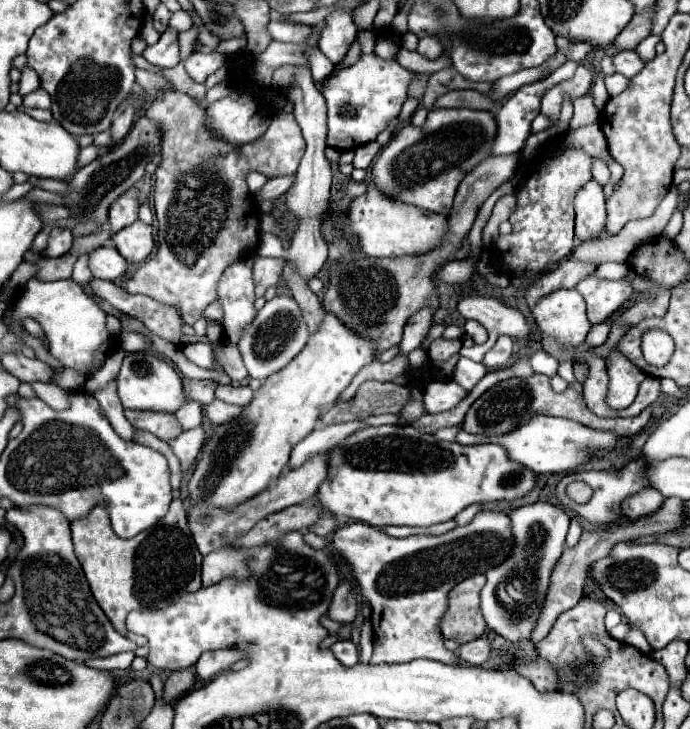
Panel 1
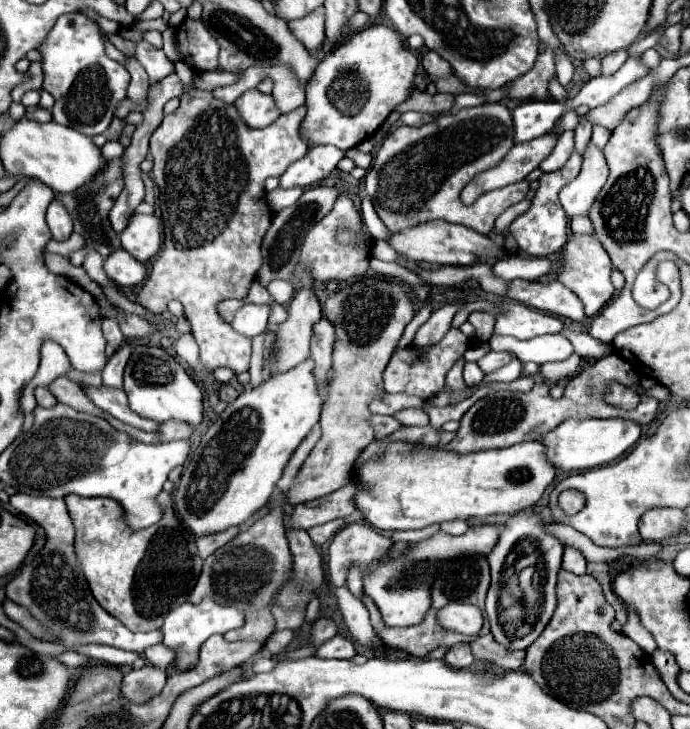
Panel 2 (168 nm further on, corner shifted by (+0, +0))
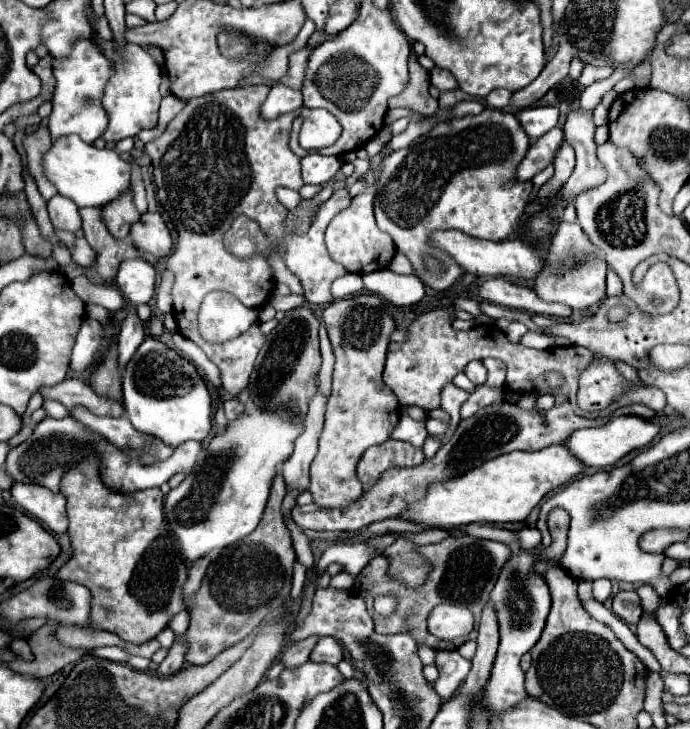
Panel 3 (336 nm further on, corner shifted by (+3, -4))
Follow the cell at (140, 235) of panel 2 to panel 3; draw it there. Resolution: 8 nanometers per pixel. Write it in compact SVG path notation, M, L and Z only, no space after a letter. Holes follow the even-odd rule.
M158 212L142 214L142 218L130 230L130 240L136 248L152 252L158 258L170 256L172 252L172 234Z

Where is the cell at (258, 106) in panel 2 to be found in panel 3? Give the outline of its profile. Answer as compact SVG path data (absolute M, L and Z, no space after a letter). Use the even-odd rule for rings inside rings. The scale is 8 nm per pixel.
M276 84L270 88L270 94L262 106L262 116L266 120L274 120L286 112L294 112L302 108L302 92L296 88L288 88L286 84Z

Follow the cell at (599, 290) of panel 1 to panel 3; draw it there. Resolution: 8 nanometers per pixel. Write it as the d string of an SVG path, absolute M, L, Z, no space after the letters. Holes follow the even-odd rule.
M560 222L556 226L550 238L550 264L536 278L534 290L544 302L560 302L570 306L572 310L588 310L606 298L606 262L600 258L578 222ZM558 260L564 260L566 264L562 278L558 278L552 268Z

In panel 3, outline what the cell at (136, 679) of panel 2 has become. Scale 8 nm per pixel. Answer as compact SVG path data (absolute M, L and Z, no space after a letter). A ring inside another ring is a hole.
M176 640L176 642L172 644L166 660L158 666L156 674L158 674L158 676L172 676L174 672L178 672L178 670L184 666L184 662L186 662L184 656L186 656L186 644L184 644L182 640Z

